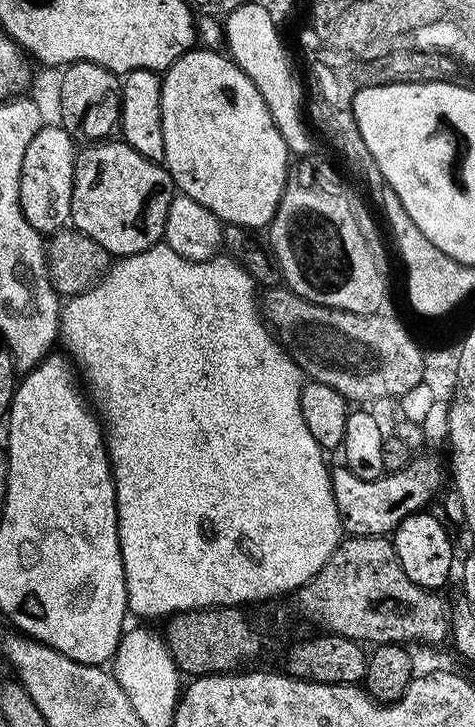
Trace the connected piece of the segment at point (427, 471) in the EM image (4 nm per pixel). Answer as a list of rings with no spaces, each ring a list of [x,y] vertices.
[[[413,459],[401,472],[390,472],[377,480],[363,480],[347,467],[331,473],[332,493],[340,515],[340,527],[348,536],[388,536],[411,512],[427,509],[440,488],[440,468],[432,460]]]

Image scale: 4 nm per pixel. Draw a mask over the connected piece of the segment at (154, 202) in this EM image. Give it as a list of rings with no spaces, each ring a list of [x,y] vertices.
[[[92,142],[76,153],[71,223],[75,231],[98,242],[113,257],[123,258],[163,241],[174,185],[163,163],[148,160],[126,143],[108,143],[112,142]]]

